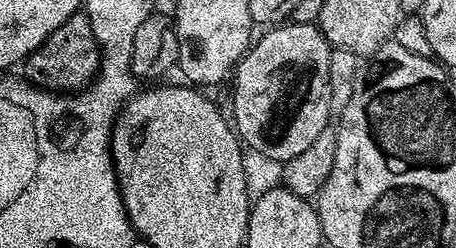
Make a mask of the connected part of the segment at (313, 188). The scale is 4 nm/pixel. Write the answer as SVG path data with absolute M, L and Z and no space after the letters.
M332 47L327 60L327 76L331 80L331 112L329 113L329 123L323 132L319 132L319 137L315 139L315 144L311 148L299 152L291 161L284 163L282 168L281 181L285 189L295 192L295 196L300 198L316 199L320 194L323 184L327 184L327 176L331 176L331 168L335 164L335 144L337 143L337 125L343 116L343 108L347 108L347 100L351 100L353 82L359 73L359 56L355 52L347 52L347 48Z

